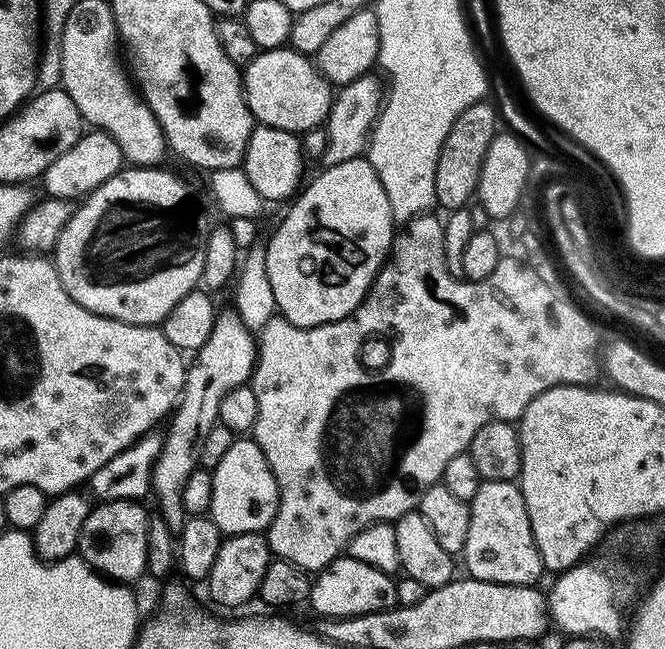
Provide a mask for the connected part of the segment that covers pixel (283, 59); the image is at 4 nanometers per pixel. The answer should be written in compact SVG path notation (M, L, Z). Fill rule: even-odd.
M285 46L261 51L246 65L242 72L242 96L243 92L249 110L263 127L303 134L327 121L334 88L309 57Z

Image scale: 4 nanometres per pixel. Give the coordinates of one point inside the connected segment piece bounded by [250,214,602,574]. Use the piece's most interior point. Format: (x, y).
(356, 418)

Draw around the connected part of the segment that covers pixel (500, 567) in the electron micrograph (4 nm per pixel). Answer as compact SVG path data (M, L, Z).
M484 480L470 507L470 534L462 556L472 571L469 573L480 573L483 579L495 580L497 584L531 585L532 571L538 568L538 553L532 543L530 518L524 510L524 495L519 487L507 480Z

